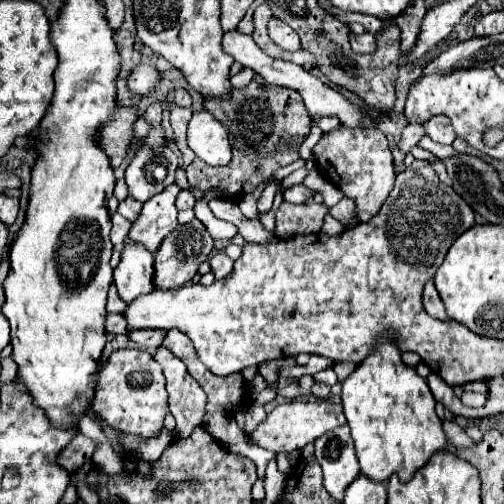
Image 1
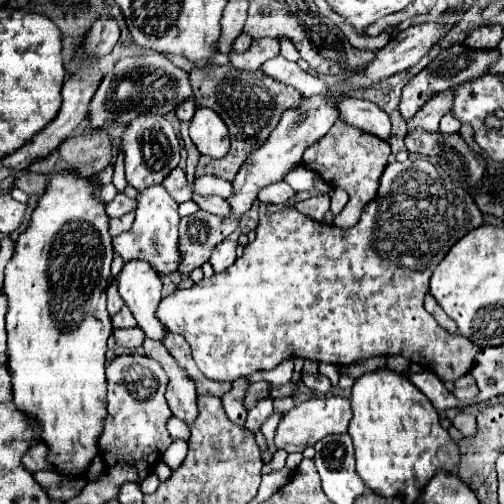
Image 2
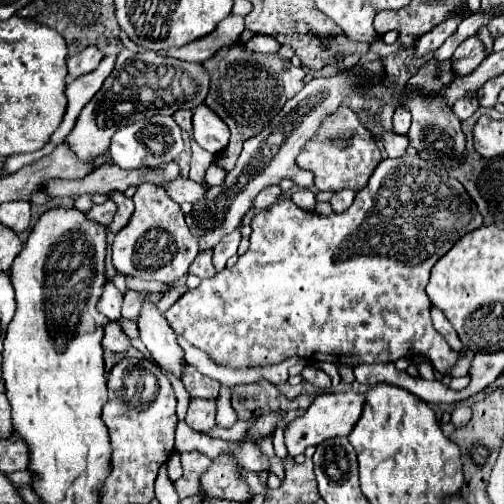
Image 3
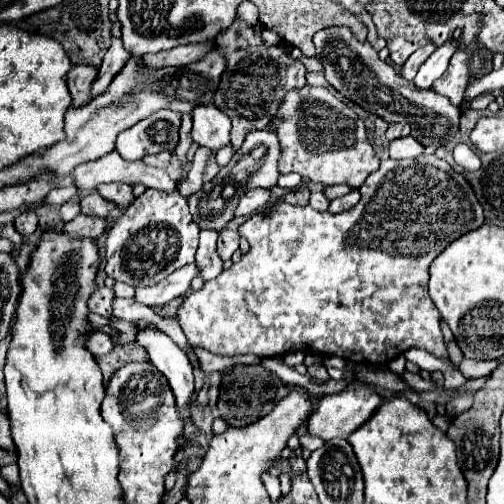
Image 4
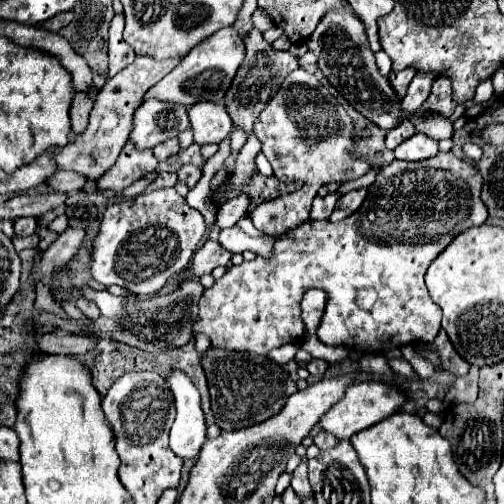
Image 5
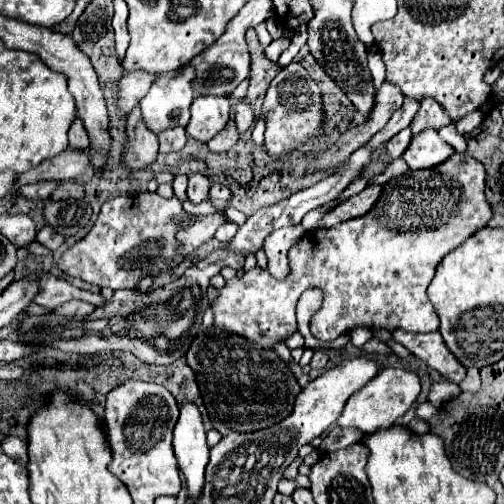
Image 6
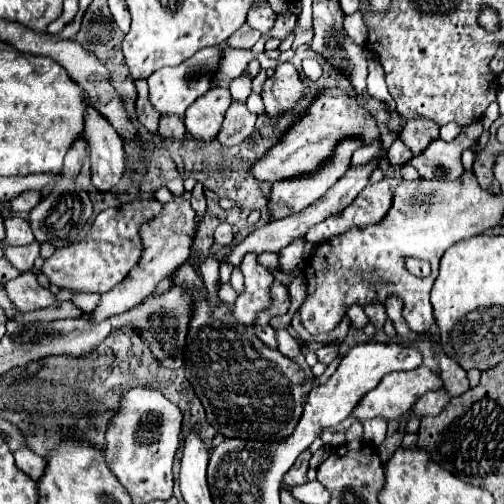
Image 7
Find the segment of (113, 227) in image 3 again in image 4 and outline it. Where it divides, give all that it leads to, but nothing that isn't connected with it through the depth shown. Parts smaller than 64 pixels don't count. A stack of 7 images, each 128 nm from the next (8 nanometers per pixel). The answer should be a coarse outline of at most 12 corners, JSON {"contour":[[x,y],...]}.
{"contour":[[100,184],[96,188],[118,210],[132,204],[130,184]]}

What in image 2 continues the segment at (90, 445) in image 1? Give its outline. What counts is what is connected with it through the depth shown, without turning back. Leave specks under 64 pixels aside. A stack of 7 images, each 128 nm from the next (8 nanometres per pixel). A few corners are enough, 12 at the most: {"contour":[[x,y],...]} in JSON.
{"contour":[[44,442],[24,454],[30,472],[54,468],[48,462],[50,448]]}

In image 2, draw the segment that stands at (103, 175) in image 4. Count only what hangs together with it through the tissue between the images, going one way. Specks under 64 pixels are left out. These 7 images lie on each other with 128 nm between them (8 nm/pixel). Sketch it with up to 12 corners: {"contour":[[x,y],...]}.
{"contour":[[198,196],[194,202],[216,216],[230,216],[228,200],[220,196]]}

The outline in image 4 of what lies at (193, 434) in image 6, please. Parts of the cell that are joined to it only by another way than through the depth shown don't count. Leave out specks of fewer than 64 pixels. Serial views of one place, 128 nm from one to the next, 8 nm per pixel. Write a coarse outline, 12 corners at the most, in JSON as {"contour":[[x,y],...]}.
{"contour":[[156,326],[136,342],[168,378],[178,408],[190,416],[194,374],[188,356]]}

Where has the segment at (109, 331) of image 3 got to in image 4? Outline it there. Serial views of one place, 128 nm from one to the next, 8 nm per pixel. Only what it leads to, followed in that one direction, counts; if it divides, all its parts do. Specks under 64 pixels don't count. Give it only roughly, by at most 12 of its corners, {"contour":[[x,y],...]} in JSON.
{"contour":[[106,332],[88,336],[88,350],[108,354],[114,348],[112,336]]}

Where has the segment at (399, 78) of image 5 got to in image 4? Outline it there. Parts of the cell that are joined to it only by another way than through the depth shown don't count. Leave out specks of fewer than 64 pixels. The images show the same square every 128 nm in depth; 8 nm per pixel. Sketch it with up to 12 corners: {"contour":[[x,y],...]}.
{"contour":[[436,44],[418,48],[402,66],[402,76],[414,80],[420,64]]}

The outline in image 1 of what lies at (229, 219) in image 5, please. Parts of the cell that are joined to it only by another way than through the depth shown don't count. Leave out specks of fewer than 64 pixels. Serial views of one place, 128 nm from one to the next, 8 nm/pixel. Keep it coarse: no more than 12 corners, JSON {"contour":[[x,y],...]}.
{"contour":[[304,184],[284,192],[284,200],[306,204],[314,192]]}

